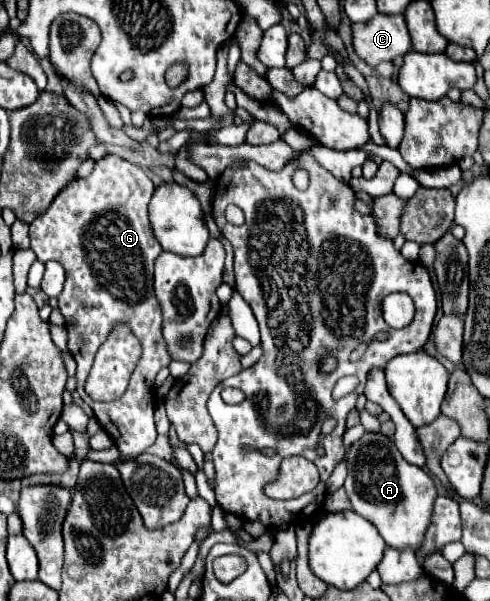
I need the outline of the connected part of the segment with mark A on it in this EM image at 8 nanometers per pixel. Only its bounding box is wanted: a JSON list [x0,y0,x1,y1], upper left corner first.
[345,431,437,549]

